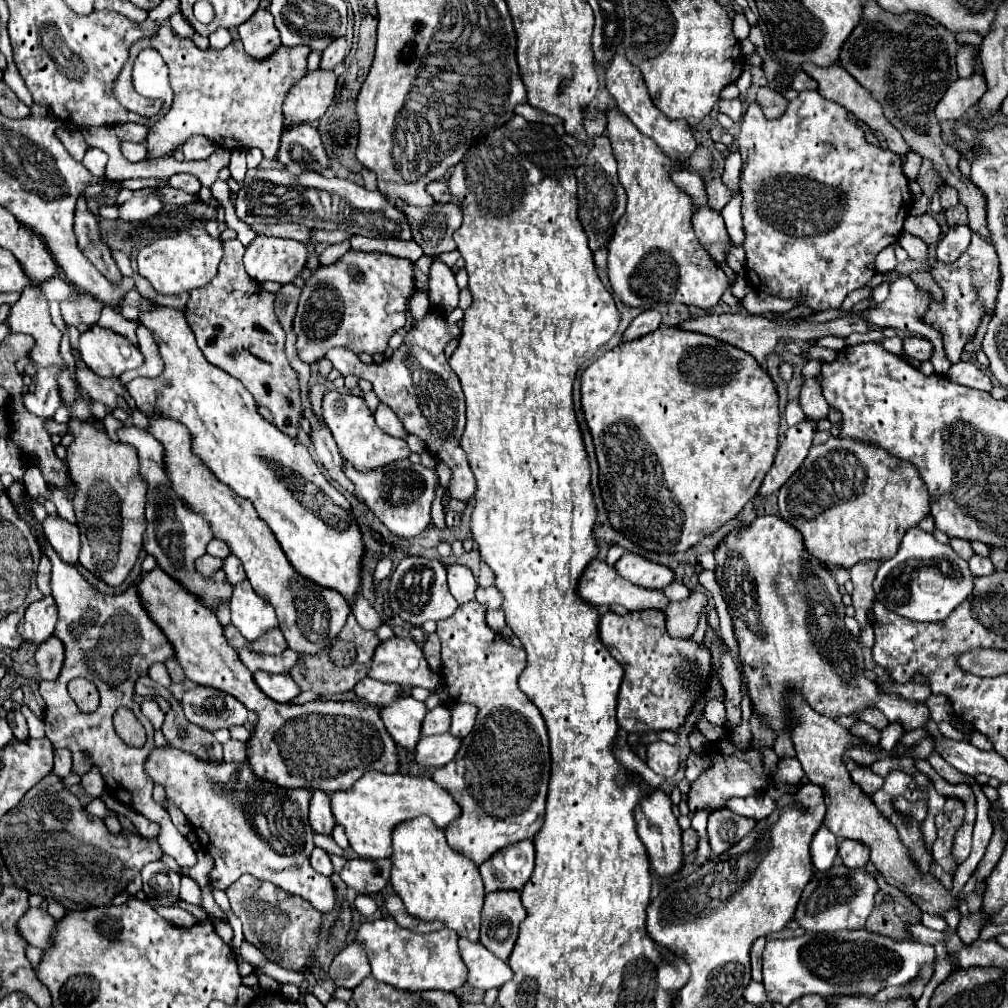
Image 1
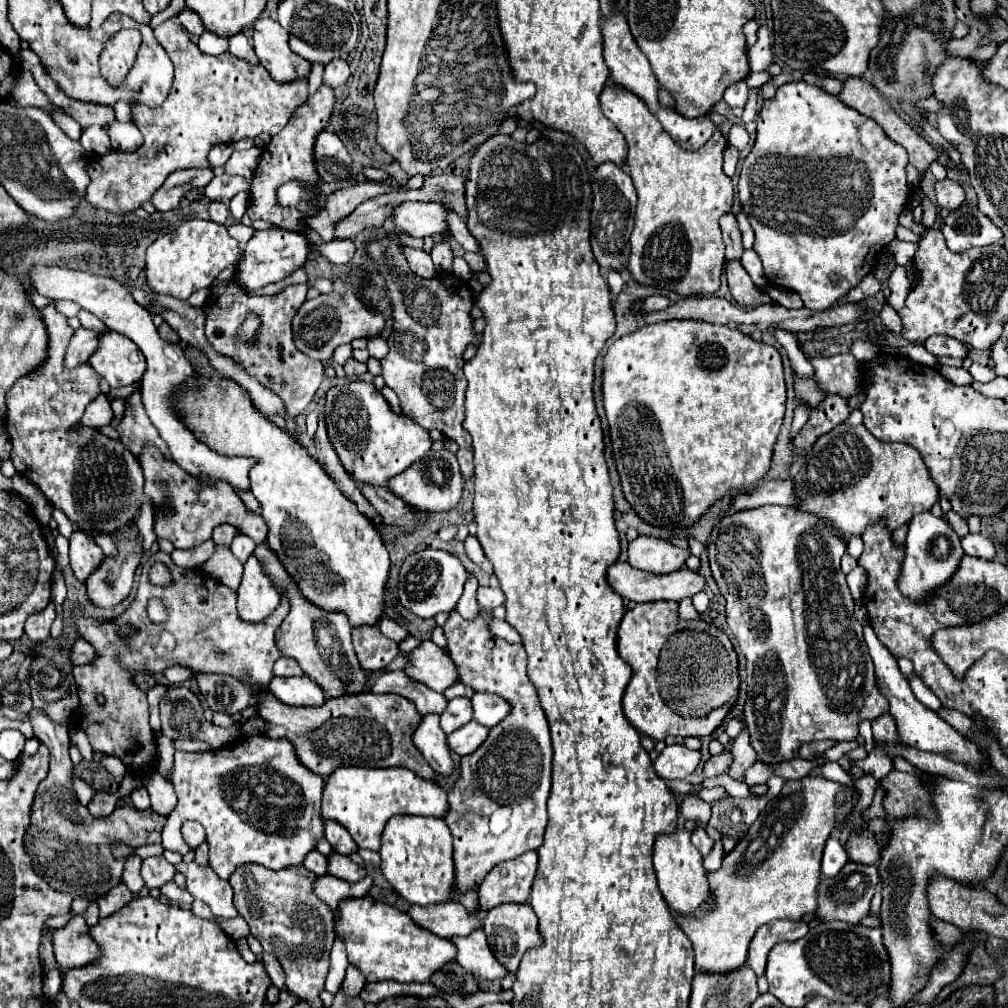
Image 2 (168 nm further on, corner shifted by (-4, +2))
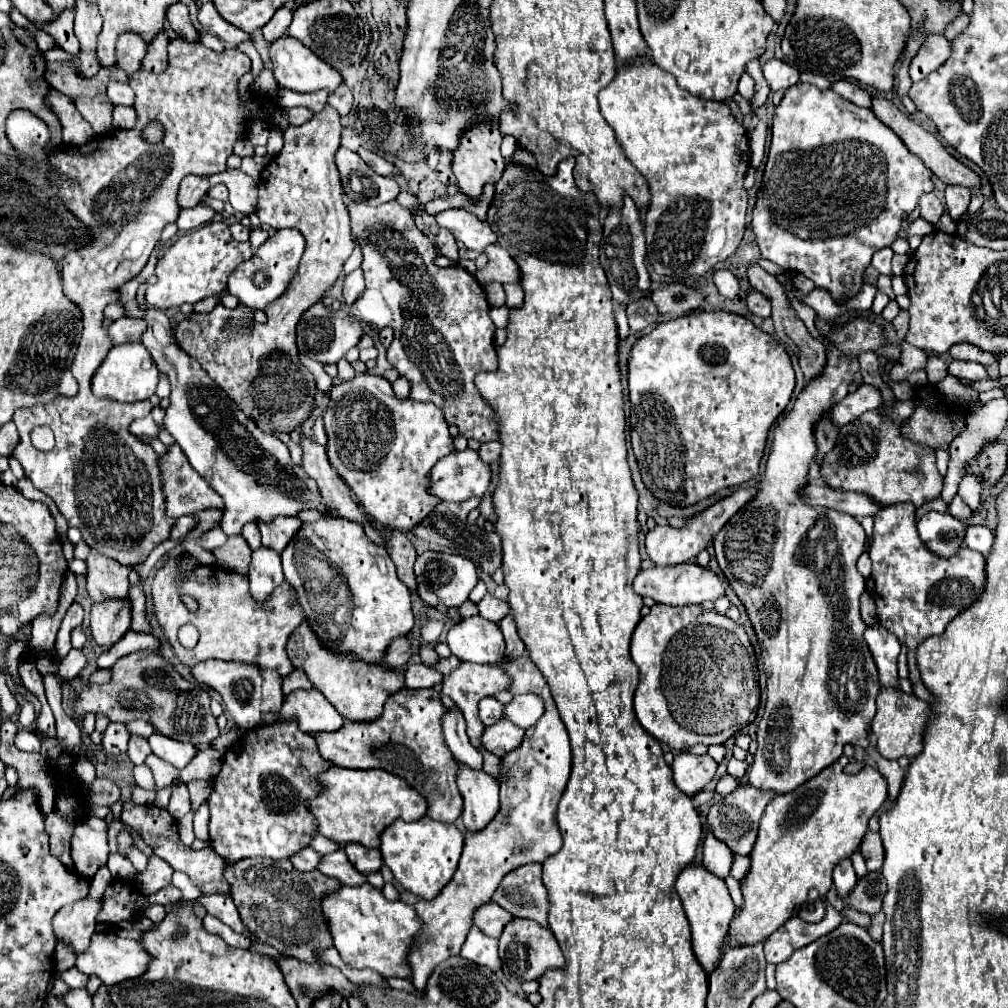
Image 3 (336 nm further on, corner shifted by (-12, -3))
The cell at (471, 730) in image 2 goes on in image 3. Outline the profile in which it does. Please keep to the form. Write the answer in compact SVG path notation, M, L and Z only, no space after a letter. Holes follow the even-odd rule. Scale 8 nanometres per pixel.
M502 718L502 722L496 722L494 726L484 728L482 746L486 746L486 750L490 750L490 754L504 756L506 752L520 746L522 736L524 736L522 728L514 726L510 720Z

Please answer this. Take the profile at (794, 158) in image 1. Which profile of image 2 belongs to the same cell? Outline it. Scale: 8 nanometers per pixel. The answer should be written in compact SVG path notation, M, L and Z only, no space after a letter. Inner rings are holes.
M796 81L796 83L786 83L780 85L776 95L768 101L764 101L762 109L760 109L760 117L758 117L758 137L754 143L754 149L750 151L750 155L744 159L742 165L742 173L740 173L740 181L738 181L738 197L742 203L742 209L756 233L756 243L754 243L754 251L760 255L762 265L764 265L764 273L770 285L776 287L784 287L790 291L796 291L802 301L804 307L808 307L810 311L824 311L828 309L836 299L844 297L852 287L856 287L864 275L868 275L874 269L874 263L878 263L878 257L884 249L884 245L888 245L894 237L896 237L896 227L898 227L898 215L906 209L908 203L908 193L910 187L906 183L906 165L908 165L908 153L902 145L894 143L892 139L886 137L884 129L874 123L872 119L868 119L866 115L854 111L852 107L844 105L838 97L826 93L824 89L816 87L816 85L808 85L806 81ZM830 273L838 273L840 281L832 283L830 281Z

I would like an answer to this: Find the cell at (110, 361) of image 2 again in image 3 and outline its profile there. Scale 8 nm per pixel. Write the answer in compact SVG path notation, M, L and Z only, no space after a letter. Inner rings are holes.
M122 344L114 346L100 364L98 372L92 378L92 392L100 398L112 398L118 402L148 400L156 390L158 378L160 374L156 370L156 364L142 344Z

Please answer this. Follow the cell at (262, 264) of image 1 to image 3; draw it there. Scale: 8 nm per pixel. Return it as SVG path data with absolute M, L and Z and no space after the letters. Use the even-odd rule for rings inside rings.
M276 230L256 252L250 260L242 262L238 270L228 280L230 294L238 296L240 304L250 306L252 310L262 310L268 302L274 298L280 298L284 290L288 288L292 276L296 274L296 268L300 264L300 258L304 254L304 236L298 230Z

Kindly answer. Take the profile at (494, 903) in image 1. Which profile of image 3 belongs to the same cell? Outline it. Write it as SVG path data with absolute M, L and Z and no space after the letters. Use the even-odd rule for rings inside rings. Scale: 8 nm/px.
M514 918L514 922L506 924L506 930L500 936L498 952L502 958L502 972L512 982L536 980L548 968L564 966L564 956L552 930L546 926L538 926L538 922L530 922L530 918Z

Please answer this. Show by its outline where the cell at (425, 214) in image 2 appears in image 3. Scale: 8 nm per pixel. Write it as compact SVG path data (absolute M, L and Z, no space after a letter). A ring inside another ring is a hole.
M450 208L434 214L436 224L442 228L448 228L458 242L472 250L482 250L488 244L496 242L496 234L490 230L490 226L482 220L478 220L474 214L462 208Z

